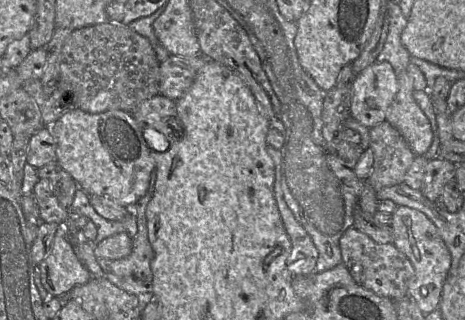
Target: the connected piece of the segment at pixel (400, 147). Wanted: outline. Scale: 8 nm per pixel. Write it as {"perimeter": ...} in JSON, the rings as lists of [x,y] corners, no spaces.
{"perimeter":[[[387,120],[370,129],[370,147],[373,150],[374,165],[366,186],[359,198],[358,206],[367,213],[374,215],[378,210],[379,200],[377,193],[385,188],[404,183],[408,169],[416,158],[402,134]]]}

